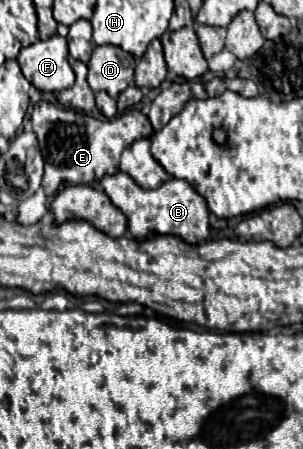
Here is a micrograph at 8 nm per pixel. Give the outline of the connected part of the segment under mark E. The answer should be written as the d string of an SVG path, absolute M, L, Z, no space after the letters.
M38 101L32 111L32 127L40 141L40 151L44 157L44 179L42 189L48 197L58 193L62 183L86 183L92 185L106 175L118 173L120 155L134 141L150 137L154 133L146 115L136 109L122 113L120 117L100 121L92 115L74 109L62 109L48 101Z

